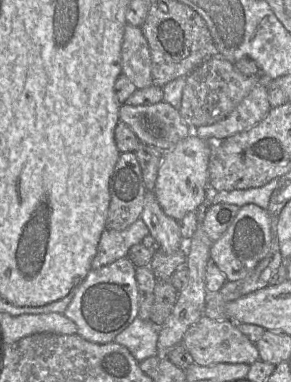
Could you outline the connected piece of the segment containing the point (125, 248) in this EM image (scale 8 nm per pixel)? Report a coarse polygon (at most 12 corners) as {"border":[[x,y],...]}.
{"border":[[141,218],[101,234],[92,268],[126,257],[149,229]]}

